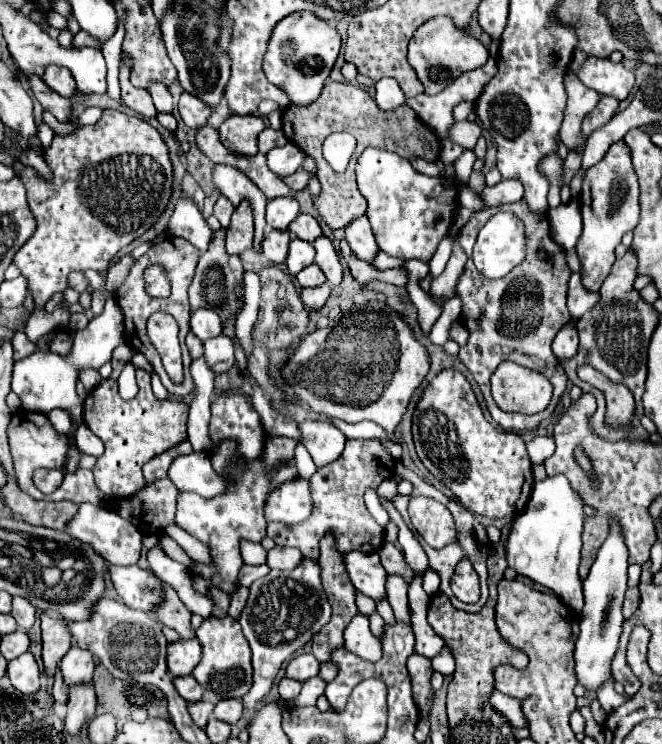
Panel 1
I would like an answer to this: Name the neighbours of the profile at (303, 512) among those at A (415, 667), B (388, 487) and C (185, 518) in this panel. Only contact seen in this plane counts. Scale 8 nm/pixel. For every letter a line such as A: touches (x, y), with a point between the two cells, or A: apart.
A: apart
B: apart
C: touches (264, 507)

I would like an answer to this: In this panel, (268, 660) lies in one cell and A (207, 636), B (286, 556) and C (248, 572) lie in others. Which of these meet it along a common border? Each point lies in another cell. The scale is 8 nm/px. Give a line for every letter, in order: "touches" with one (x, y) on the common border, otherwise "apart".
A: touches (250, 656)
B: touches (287, 569)
C: touches (260, 577)

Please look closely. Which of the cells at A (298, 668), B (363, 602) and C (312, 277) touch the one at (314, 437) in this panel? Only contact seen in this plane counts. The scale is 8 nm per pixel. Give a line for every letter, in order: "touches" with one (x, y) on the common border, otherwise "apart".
A: apart
B: apart
C: apart

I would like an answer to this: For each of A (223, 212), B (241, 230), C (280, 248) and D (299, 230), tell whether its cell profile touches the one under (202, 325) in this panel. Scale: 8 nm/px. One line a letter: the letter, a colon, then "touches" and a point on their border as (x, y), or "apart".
A: apart
B: apart
C: apart
D: apart

